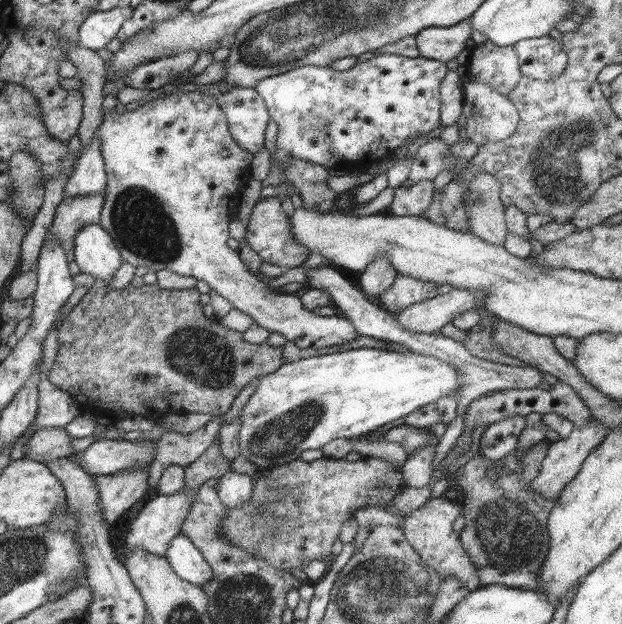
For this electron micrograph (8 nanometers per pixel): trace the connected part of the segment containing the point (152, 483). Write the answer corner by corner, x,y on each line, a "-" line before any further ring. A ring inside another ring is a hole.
213,417
207,424
185,436
177,431
163,432
156,442
156,455
148,472
149,488
155,488
163,471
169,465
186,467
199,458
213,444
215,434
222,426
221,417

